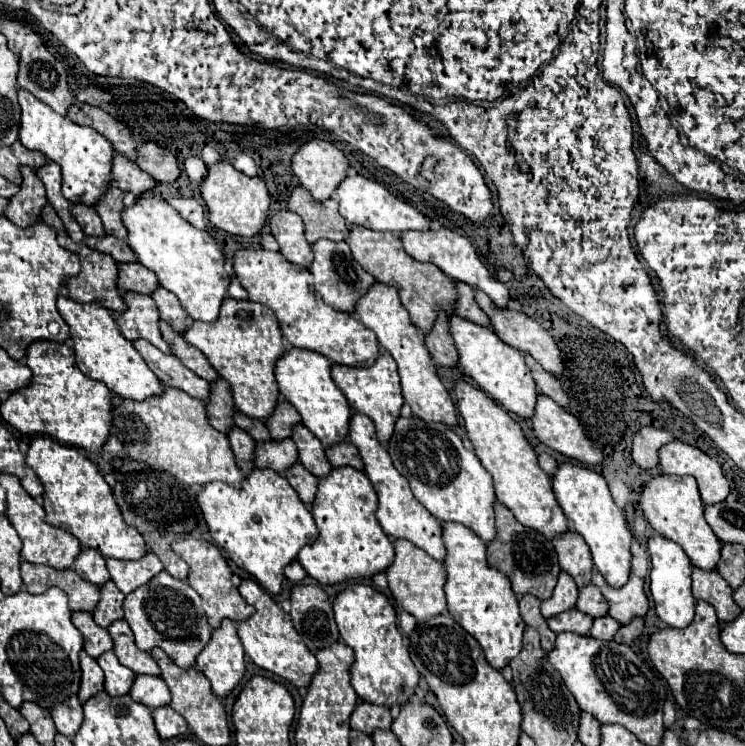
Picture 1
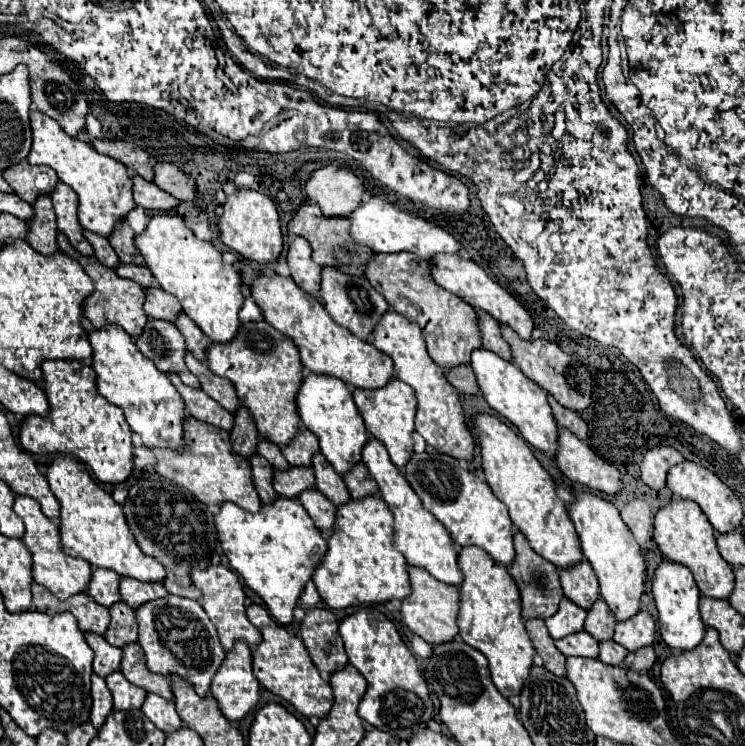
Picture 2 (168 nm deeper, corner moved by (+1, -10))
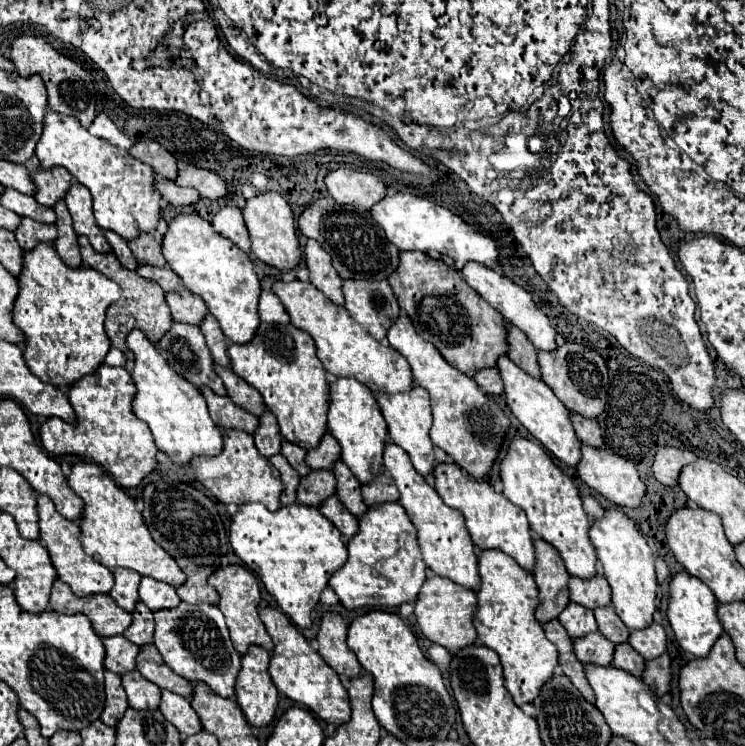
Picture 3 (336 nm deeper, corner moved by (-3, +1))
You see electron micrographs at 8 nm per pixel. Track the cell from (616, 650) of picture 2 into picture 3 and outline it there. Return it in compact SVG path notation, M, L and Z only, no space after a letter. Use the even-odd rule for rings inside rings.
M626 643L626 645L616 645L616 651L614 651L614 661L612 665L618 667L618 669L624 669L628 673L632 673L634 677L640 677L642 679L642 673L644 673L644 659Z

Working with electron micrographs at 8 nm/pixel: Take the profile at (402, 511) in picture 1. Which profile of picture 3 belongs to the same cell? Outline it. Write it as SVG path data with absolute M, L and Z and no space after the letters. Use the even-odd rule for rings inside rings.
M388 443L384 449L384 467L394 477L398 491L400 491L400 503L406 509L408 517L412 519L416 531L418 531L418 545L422 559L426 565L440 577L446 577L462 587L468 587L472 591L480 589L480 575L478 575L478 555L474 553L472 539L468 537L468 529L464 525L464 517L460 511L450 509L440 501L440 495L426 483L426 479L414 469L408 453L400 449L394 443Z

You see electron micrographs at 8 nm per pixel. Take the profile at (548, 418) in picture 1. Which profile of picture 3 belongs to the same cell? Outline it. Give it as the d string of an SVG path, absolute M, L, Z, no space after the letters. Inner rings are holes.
M582 445L582 461L576 469L578 469L580 479L590 489L600 493L602 497L606 497L614 505L628 507L628 509L638 509L642 505L642 499L646 495L646 485L638 477L638 471L636 471L632 461L628 461L624 457L618 457L618 455L610 455L602 449L592 449L590 445Z

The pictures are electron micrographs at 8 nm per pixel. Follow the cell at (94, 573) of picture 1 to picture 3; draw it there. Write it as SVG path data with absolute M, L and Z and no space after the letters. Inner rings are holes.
M114 569L112 571L116 577L116 585L112 587L110 597L128 613L136 609L138 599L138 587L140 587L140 573L132 573L130 569Z

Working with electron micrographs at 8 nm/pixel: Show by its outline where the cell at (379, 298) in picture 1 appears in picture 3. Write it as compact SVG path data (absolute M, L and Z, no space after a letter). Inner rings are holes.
M398 317L398 321L388 331L388 343L410 363L416 385L430 393L430 405L434 413L434 425L430 431L432 443L446 451L462 471L470 473L474 479L484 479L490 473L500 453L502 441L510 429L510 419L504 409L494 403L472 377L448 365L432 343L426 343L420 335L416 335L408 317Z

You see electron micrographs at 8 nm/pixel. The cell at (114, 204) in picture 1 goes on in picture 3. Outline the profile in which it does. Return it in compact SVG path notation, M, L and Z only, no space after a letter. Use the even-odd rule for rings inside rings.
M140 235L136 241L128 243L134 257L138 259L138 265L154 265L154 267L164 267L166 259L162 253L162 247L156 243L152 235Z

